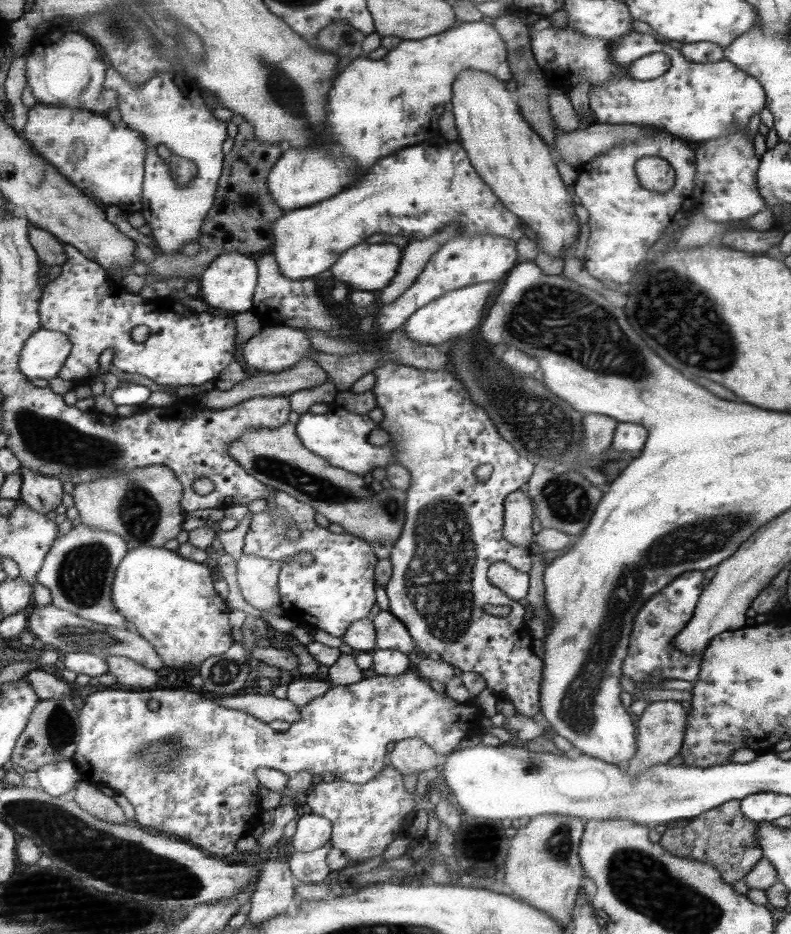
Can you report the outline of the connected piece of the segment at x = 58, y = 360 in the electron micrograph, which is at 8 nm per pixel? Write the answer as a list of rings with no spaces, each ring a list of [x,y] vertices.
[[[41,328],[35,332],[23,347],[19,361],[20,368],[30,381],[36,381],[37,378],[53,380],[63,370],[64,364],[67,362],[73,347],[74,344],[67,334]]]

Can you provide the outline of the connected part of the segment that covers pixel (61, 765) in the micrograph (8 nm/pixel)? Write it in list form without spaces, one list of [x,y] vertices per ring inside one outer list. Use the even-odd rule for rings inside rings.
[[[73,758],[42,766],[36,774],[40,782],[39,787],[55,797],[72,791],[82,780]]]

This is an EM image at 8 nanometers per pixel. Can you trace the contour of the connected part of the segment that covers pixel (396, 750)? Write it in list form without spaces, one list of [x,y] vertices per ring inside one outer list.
[[[419,739],[397,741],[388,753],[390,765],[403,775],[438,768],[442,759],[430,746]]]

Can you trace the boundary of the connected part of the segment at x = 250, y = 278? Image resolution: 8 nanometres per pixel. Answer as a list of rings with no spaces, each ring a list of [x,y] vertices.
[[[224,252],[216,256],[210,266],[197,278],[198,297],[209,307],[229,312],[249,311],[253,306],[254,290],[257,286],[257,264],[253,256],[247,253]]]

